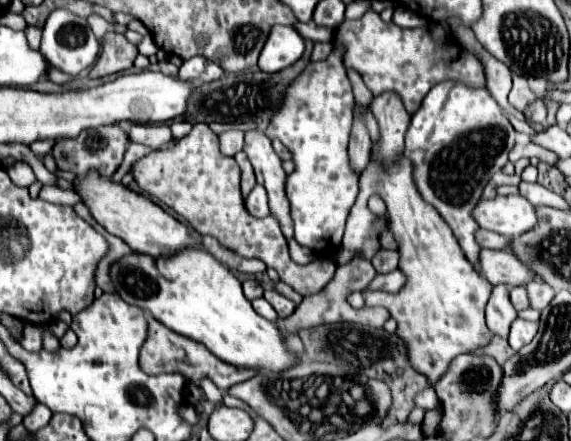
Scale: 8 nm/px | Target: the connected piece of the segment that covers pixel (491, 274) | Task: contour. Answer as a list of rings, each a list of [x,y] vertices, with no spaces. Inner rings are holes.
[[[480,249],[480,273],[492,283],[492,285],[524,285],[530,277],[534,277],[534,271],[528,269],[522,261],[518,261],[512,251],[492,251],[492,249]]]

